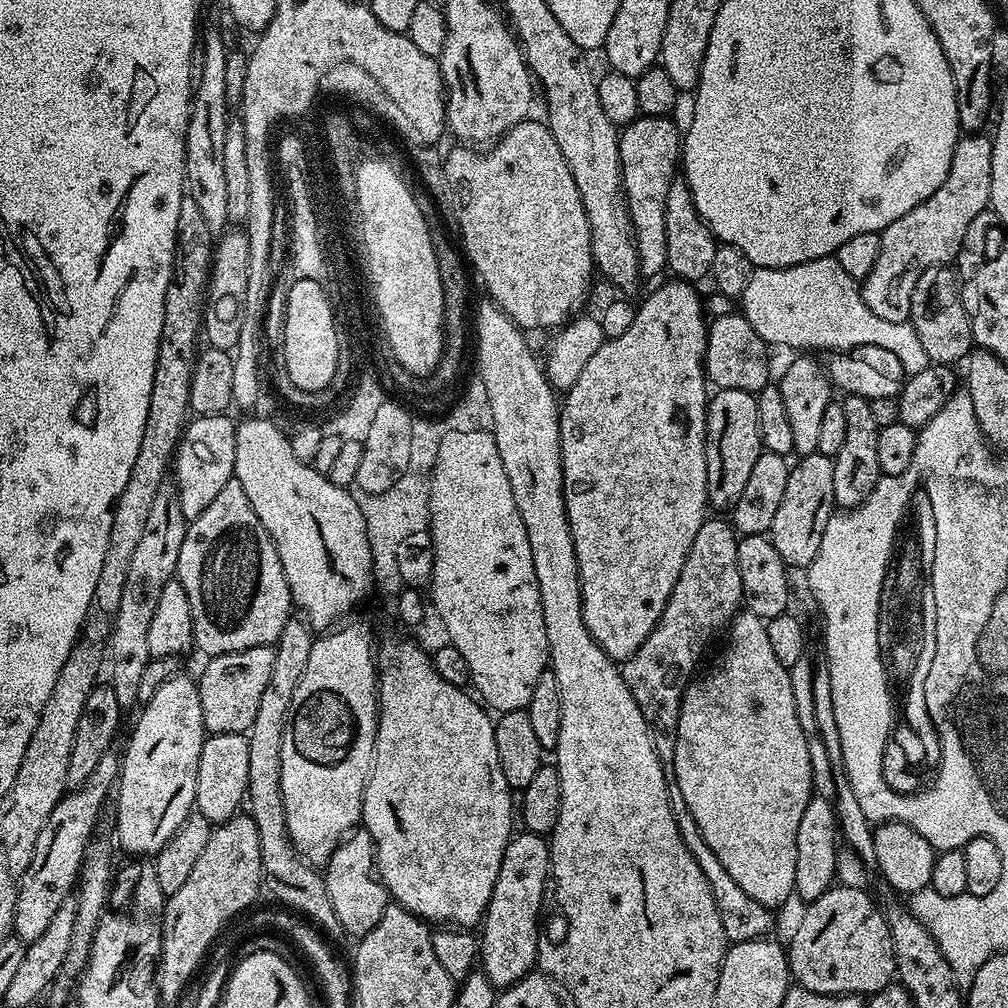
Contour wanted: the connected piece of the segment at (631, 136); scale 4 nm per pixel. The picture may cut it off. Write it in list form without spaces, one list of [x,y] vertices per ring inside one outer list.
[[[639,115],[631,124],[623,125],[619,133],[621,178],[625,202],[628,204],[629,218],[635,236],[635,263],[640,265],[641,273],[664,272],[666,258],[666,193],[669,192],[673,180],[678,176],[678,165],[682,160],[682,132],[676,129],[675,119],[667,116]]]

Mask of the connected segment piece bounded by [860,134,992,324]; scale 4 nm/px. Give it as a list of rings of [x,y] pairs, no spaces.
[[[964,134],[961,135],[959,142],[954,150],[954,158],[950,162],[950,174],[946,174],[946,182],[926,198],[914,210],[902,214],[898,222],[890,222],[884,231],[880,233],[880,249],[878,250],[878,262],[874,262],[874,270],[870,270],[868,277],[860,284],[860,293],[878,314],[878,318],[883,318],[885,322],[909,323],[910,298],[914,294],[914,286],[918,286],[918,278],[930,266],[939,264],[951,265],[960,255],[962,238],[966,238],[966,230],[978,214],[982,214],[989,207],[992,199],[992,141],[984,134]]]

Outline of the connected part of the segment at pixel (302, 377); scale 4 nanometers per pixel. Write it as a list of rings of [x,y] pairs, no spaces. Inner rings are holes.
[[[298,281],[288,289],[282,333],[286,367],[294,384],[306,392],[328,388],[338,366],[339,346],[331,302],[322,286],[314,281]]]

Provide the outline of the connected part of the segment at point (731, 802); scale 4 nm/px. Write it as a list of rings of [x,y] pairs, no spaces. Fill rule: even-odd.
[[[741,611],[727,629],[728,645],[720,656],[720,661],[699,678],[693,679],[682,698],[682,706],[678,714],[678,734],[674,742],[674,774],[678,786],[682,790],[682,798],[686,798],[686,806],[690,806],[690,814],[694,814],[694,822],[698,822],[698,830],[702,830],[702,838],[706,838],[706,846],[722,862],[722,867],[754,898],[754,902],[762,902],[762,906],[779,910],[788,899],[793,899],[796,890],[796,843],[798,842],[798,821],[806,810],[806,802],[814,795],[811,764],[807,740],[809,733],[802,730],[802,722],[798,722],[798,710],[794,707],[794,686],[790,686],[790,671],[778,662],[774,650],[770,647],[770,637],[766,635],[766,623],[752,612]]]

